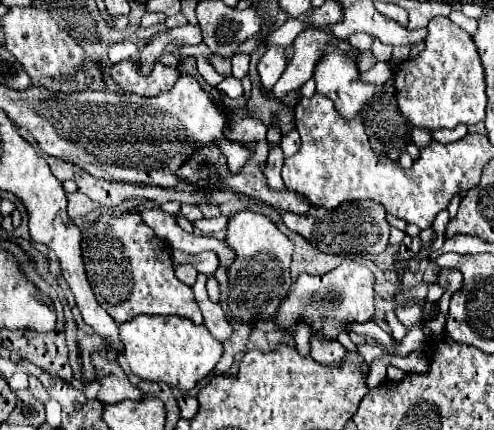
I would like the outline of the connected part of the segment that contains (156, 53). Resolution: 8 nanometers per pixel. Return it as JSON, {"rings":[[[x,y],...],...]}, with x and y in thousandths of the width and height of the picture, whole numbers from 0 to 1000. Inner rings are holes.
{"rings":[[[364,60],[364,65],[348,65],[324,79],[312,79],[304,88],[304,98],[296,102],[291,116],[283,116],[275,126],[275,135],[267,135],[279,153],[283,153],[283,172],[304,172],[308,153],[340,121],[352,121],[364,107],[381,107],[381,102],[405,102],[409,98],[409,74],[405,60]]]}

